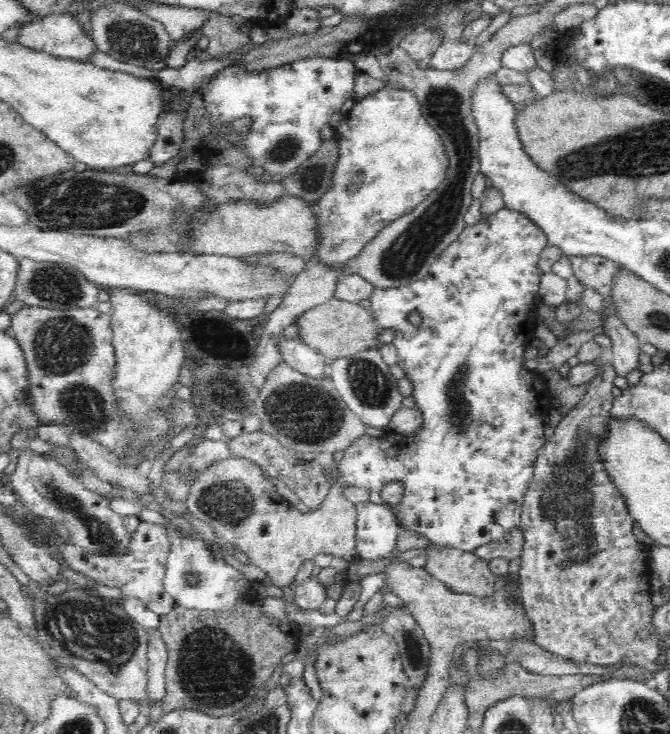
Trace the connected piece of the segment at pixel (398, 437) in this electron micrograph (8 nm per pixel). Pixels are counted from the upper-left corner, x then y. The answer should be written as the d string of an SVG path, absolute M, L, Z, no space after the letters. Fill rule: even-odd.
M506 207L498 210L496 214L490 215L486 221L480 221L468 225L458 236L458 240L452 242L438 258L428 271L428 274L410 284L390 288L375 287L369 298L372 316L382 328L392 328L396 334L393 344L397 348L397 364L404 372L406 378L412 382L412 396L414 402L424 417L424 424L418 432L402 435L392 430L387 430L378 438L369 437L364 434L356 442L352 442L344 451L344 456L339 462L340 475L344 479L344 486L367 488L369 500L374 504L392 505L392 512L400 527L408 527L420 532L430 543L444 543L454 548L462 548L465 551L473 552L476 548L488 544L493 540L500 540L510 529L518 527L522 518L522 504L528 486L536 472L535 464L540 448L545 443L545 425L542 417L549 412L550 400L543 400L538 395L538 388L534 388L534 380L538 378L536 371L530 371L523 367L524 353L532 342L534 326L537 323L534 315L534 308L539 301L537 297L539 280L542 270L538 268L538 261L541 253L547 248L547 236L526 216L519 212L508 210ZM418 312L422 320L420 324L414 325L408 321L408 316ZM400 481L403 486L403 494L399 497L385 497L382 492L385 486Z

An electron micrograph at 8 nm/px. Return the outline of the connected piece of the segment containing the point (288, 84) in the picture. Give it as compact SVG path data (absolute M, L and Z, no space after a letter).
M310 57L262 72L241 72L235 66L228 65L212 77L208 90L204 92L204 106L212 128L228 126L232 120L248 116L252 120L248 135L231 135L227 140L233 144L243 144L254 160L254 166L261 166L272 175L272 181L280 182L292 176L304 161L318 152L322 144L322 127L329 122L332 114L341 110L346 100L353 99L359 73L353 60L335 57Z

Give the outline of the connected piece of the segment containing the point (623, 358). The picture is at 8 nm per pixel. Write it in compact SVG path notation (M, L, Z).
M619 316L604 320L604 333L612 337L613 367L615 375L626 376L638 368L641 345L639 338L624 324Z

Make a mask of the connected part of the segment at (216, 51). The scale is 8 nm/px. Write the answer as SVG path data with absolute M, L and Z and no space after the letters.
M210 11L210 20L199 29L202 35L209 38L210 42L206 48L206 52L210 56L218 57L228 54L253 44L250 35L240 30L240 26L230 16L224 16L216 12Z

